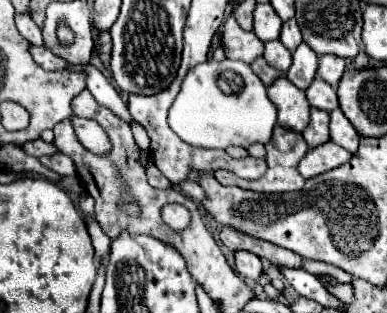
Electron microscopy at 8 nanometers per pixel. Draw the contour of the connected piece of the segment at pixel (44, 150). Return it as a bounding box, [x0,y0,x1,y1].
[23,138,57,158]

